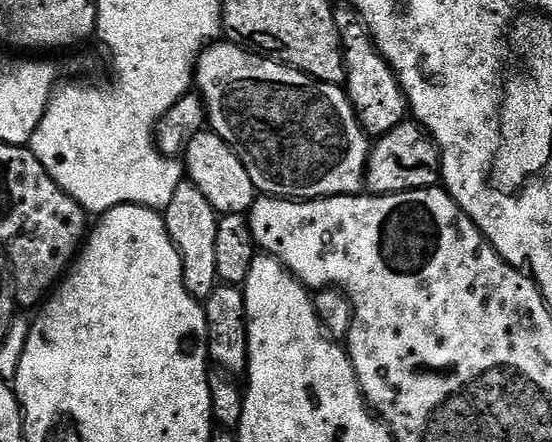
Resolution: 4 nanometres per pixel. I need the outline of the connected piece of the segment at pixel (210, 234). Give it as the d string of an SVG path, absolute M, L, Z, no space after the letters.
M185 180L181 182L178 192L174 192L173 199L162 213L170 240L182 260L184 283L190 296L201 300L208 298L220 282L214 249L218 237L216 209L212 207L210 200L206 200L206 196L202 196L194 183Z

